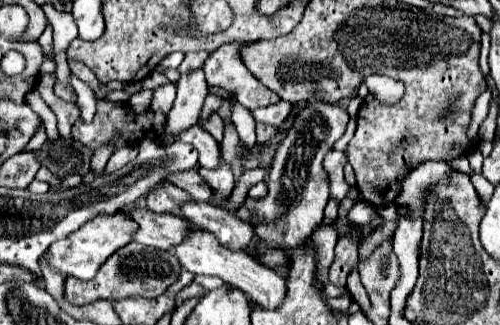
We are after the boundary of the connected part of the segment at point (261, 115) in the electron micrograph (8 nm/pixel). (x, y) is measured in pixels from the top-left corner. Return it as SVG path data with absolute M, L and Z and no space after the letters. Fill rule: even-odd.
M279 101L277 105L271 105L271 107L261 107L261 109L255 109L251 111L255 121L261 121L261 123L269 123L269 125L281 125L289 113L293 109L293 103L289 101Z

